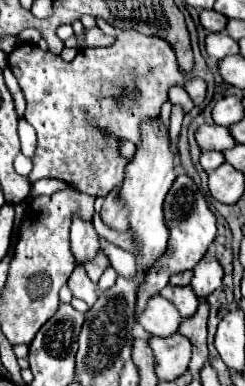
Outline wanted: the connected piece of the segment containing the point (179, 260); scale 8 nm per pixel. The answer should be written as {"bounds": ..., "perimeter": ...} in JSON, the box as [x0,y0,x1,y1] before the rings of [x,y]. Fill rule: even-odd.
{"bounds":[137,176,217,312],"perimeter":[[[177,176],[171,190],[167,192],[163,210],[165,210],[165,224],[169,228],[169,244],[167,244],[167,252],[161,256],[161,262],[157,262],[157,266],[153,266],[153,270],[149,270],[149,274],[145,276],[145,282],[143,282],[143,286],[139,290],[139,298],[137,298],[139,312],[145,308],[145,302],[151,296],[159,294],[159,290],[163,290],[167,286],[167,282],[173,274],[191,270],[205,256],[205,252],[209,250],[209,246],[213,244],[213,240],[217,236],[215,216],[209,210],[201,190],[189,176]]]}

